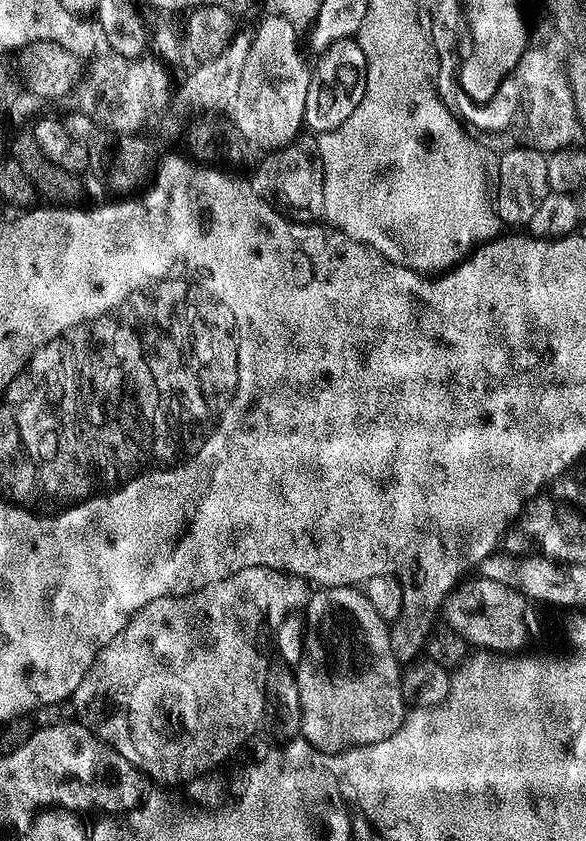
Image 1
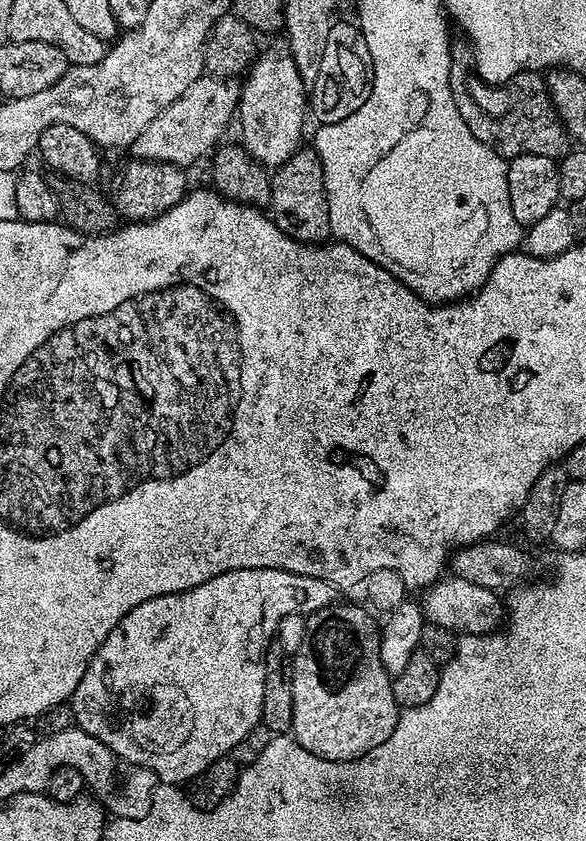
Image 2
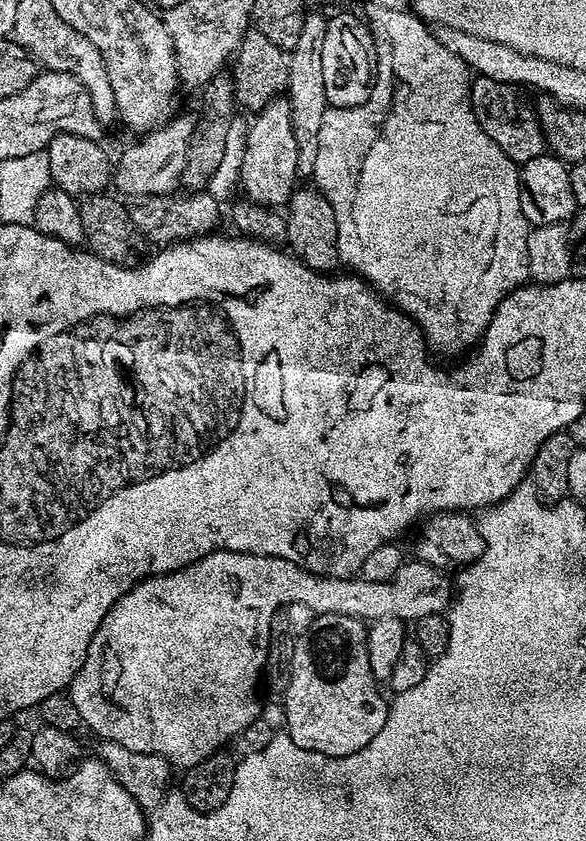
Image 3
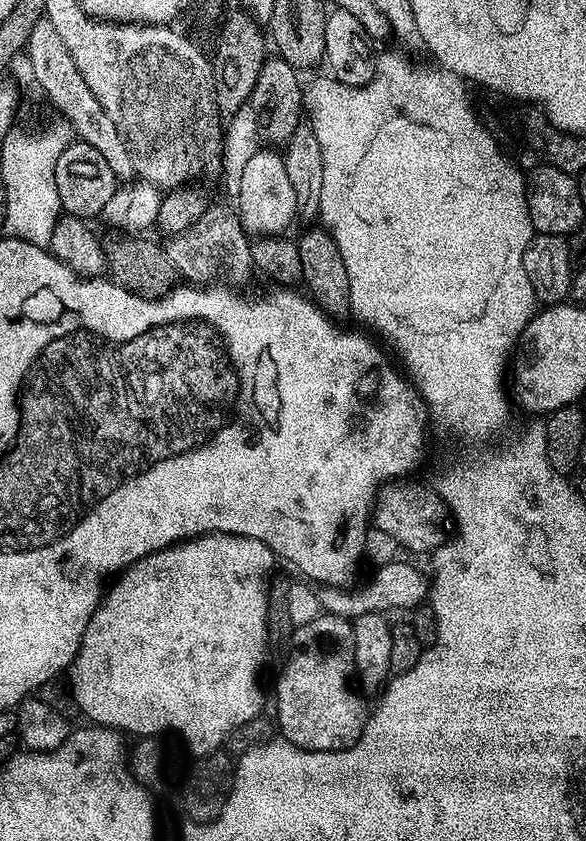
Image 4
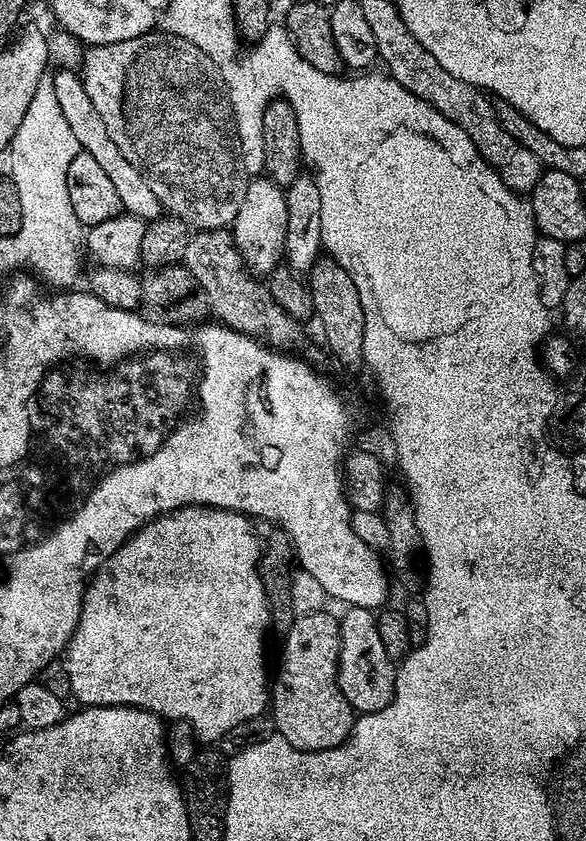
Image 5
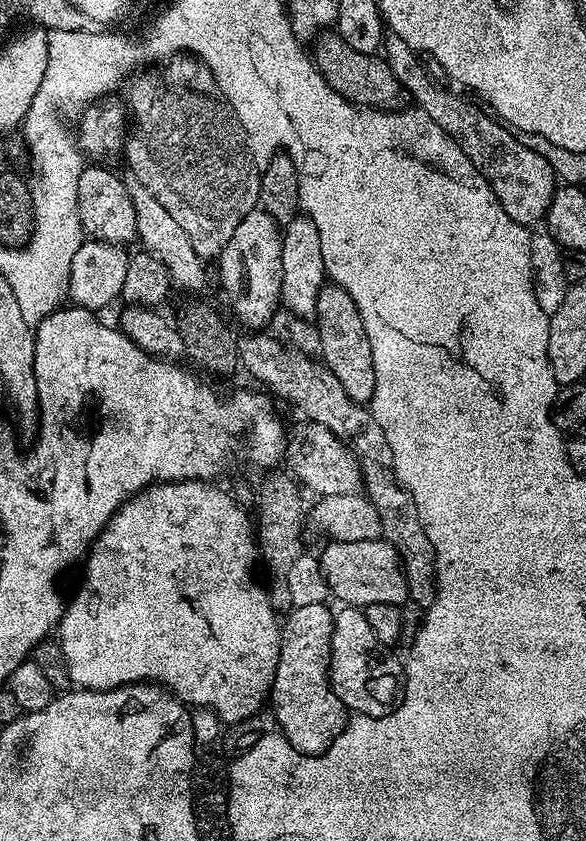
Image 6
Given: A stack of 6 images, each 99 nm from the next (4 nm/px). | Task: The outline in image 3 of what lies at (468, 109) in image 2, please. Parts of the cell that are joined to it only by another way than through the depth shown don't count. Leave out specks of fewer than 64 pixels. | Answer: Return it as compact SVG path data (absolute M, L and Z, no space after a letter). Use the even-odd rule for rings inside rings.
M480 78L471 85L472 113L485 134L505 152L517 166L530 162L530 158L545 155L544 131L540 129L537 109L519 96L517 89L497 80Z

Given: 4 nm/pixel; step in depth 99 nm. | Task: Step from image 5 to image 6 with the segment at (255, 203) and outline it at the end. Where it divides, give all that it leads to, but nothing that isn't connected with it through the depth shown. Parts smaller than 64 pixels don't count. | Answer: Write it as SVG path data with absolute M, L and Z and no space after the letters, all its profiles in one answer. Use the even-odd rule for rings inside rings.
M257 210L246 214L234 229L230 242L218 257L220 284L232 303L232 312L248 330L264 330L272 323L272 316L281 307L282 290L281 225L270 214Z

